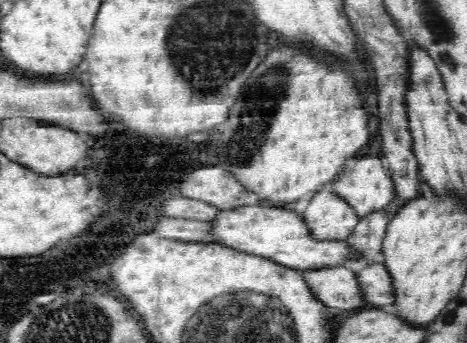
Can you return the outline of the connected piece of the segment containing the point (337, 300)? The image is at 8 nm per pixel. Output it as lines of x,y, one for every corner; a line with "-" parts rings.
340,264
330,268
308,269
301,271
314,300
330,310
354,310
360,306
358,286
353,267

